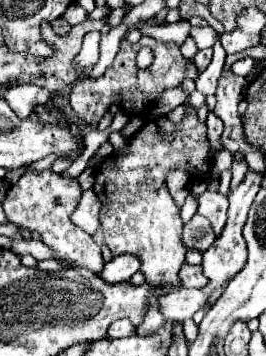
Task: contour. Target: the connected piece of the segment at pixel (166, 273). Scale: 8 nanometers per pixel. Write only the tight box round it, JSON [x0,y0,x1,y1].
[93,111,209,335]

